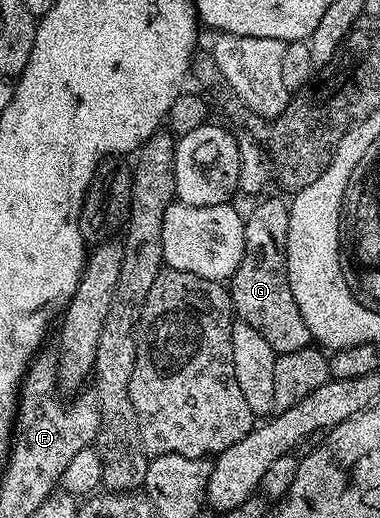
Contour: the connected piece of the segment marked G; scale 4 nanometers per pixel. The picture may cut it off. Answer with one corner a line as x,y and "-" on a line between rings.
265,196
244,217
244,258
240,261
236,273
230,278
230,296
232,308
239,320
245,321
277,355
290,351
302,351
313,344
312,332
306,327
306,319
302,319
302,311
298,311
298,303
294,303
294,295
288,282
288,263
285,253
288,247
288,228
290,227
290,205
280,197

